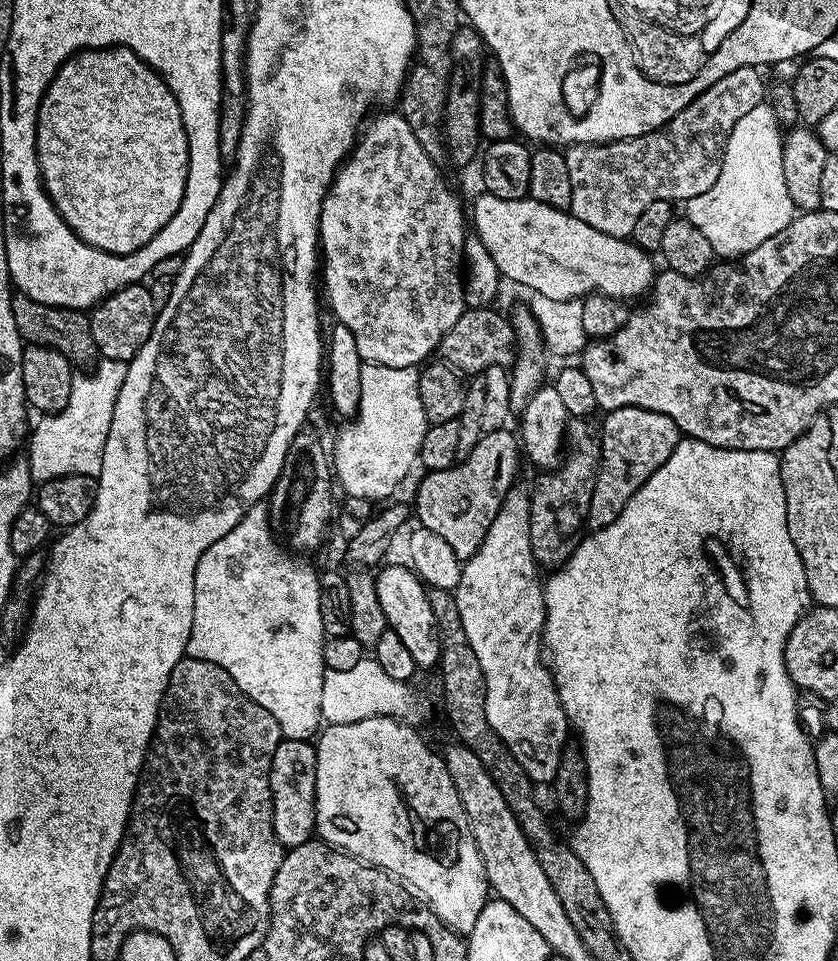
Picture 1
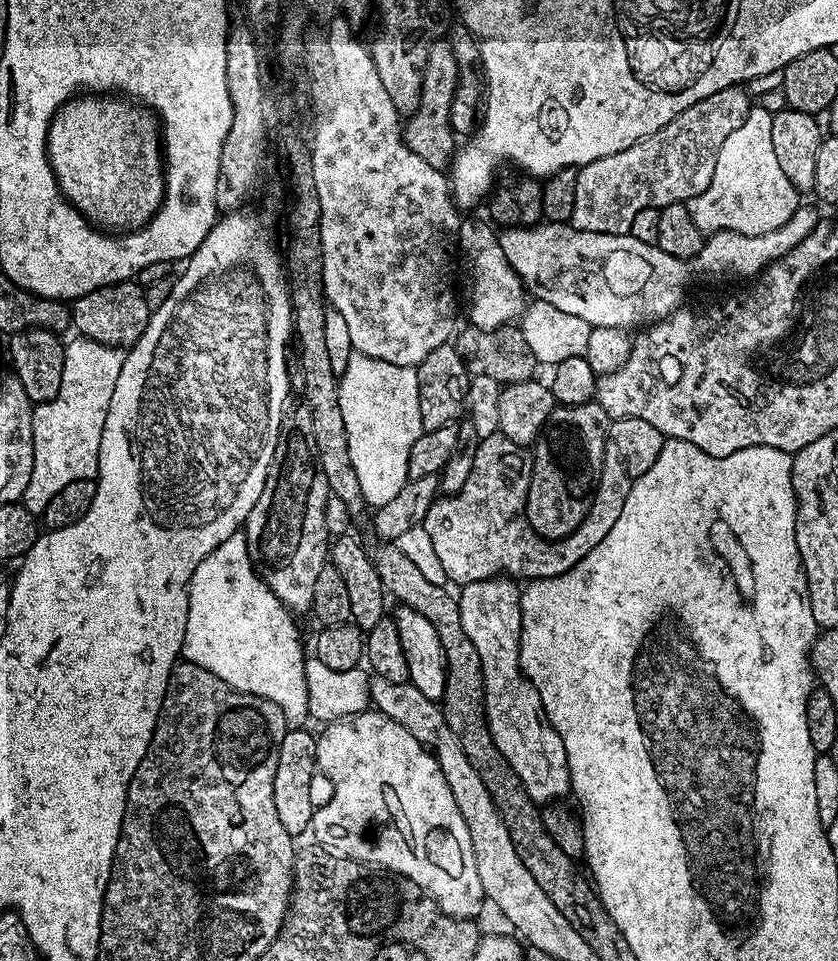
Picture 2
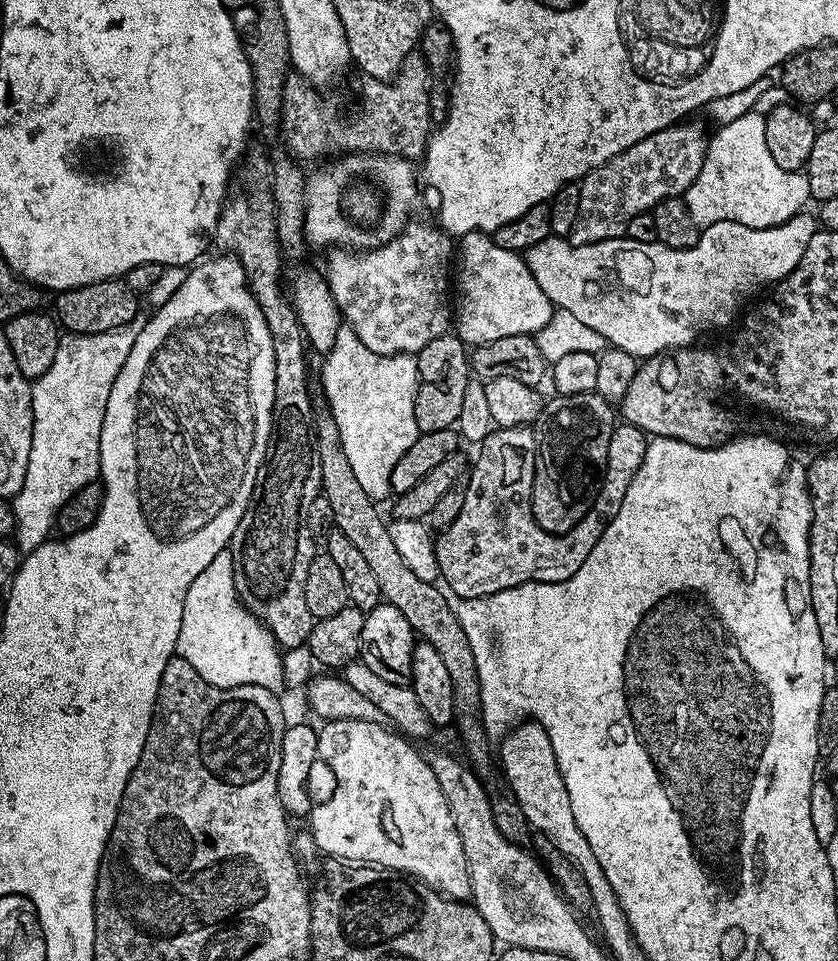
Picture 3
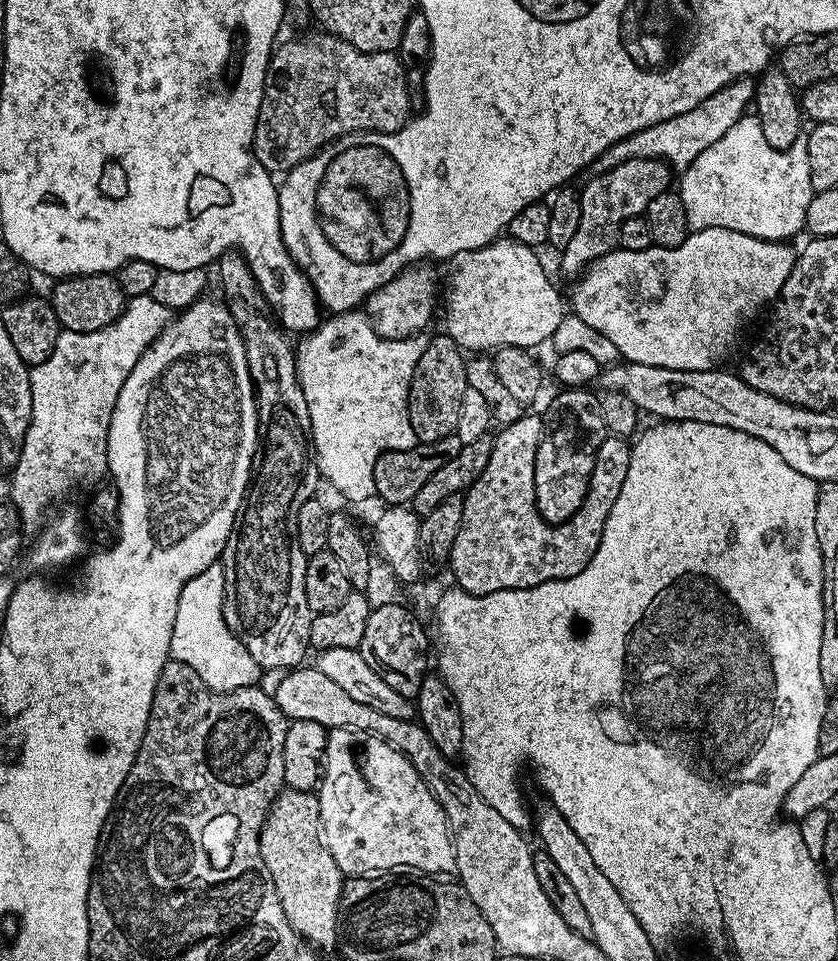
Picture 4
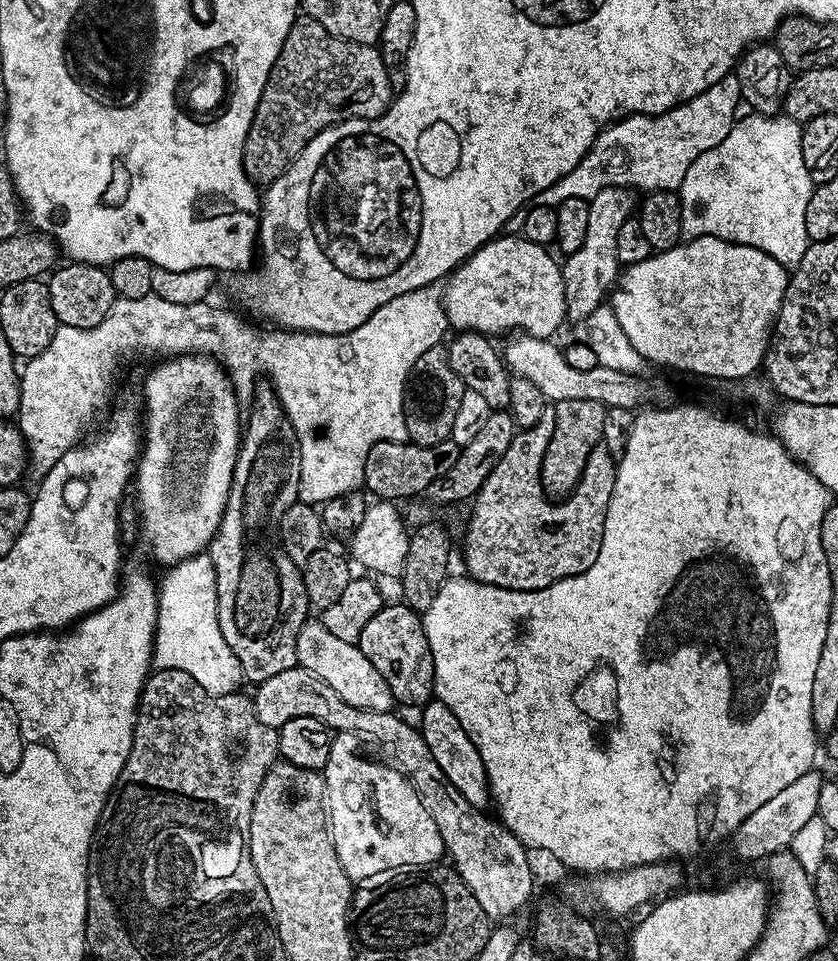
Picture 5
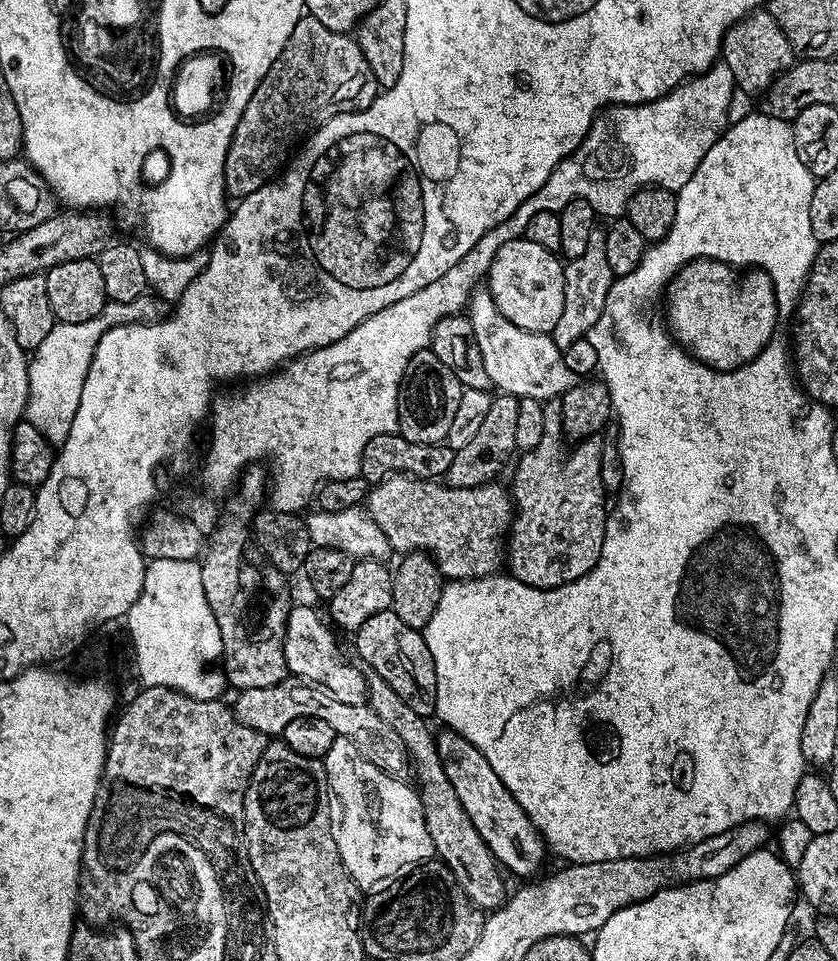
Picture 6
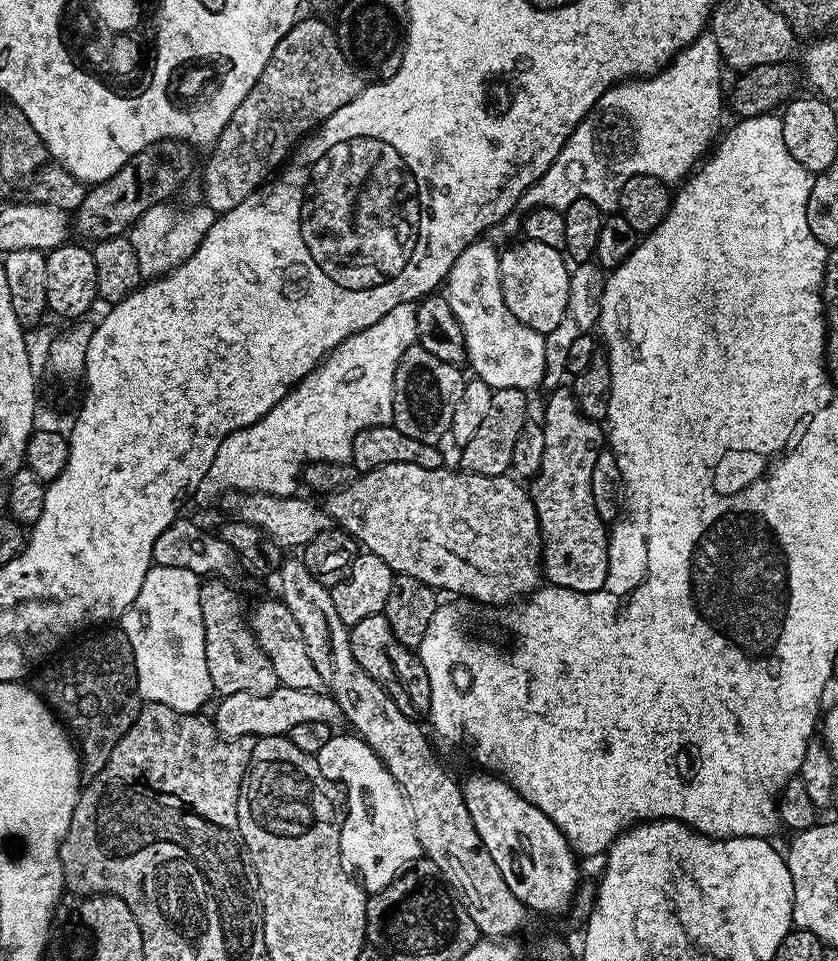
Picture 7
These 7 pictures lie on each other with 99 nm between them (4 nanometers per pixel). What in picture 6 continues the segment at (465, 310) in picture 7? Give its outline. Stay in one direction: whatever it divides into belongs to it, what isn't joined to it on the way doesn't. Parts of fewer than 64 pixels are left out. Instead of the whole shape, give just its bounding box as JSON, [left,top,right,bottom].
[466,287,577,402]

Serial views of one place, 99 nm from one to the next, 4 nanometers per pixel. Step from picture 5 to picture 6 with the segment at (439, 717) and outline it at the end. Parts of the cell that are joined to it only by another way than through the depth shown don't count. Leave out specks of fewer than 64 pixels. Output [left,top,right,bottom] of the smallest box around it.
[435,730,546,877]

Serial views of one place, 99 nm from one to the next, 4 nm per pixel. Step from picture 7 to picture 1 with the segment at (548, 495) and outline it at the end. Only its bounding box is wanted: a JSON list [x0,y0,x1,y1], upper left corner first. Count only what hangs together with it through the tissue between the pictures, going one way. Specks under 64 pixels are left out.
[414,406,682,562]

